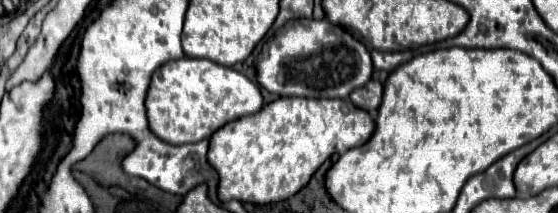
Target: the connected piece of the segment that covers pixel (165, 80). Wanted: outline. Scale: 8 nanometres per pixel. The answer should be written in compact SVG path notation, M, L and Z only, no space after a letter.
M177 59L157 69L147 91L147 117L151 131L169 143L197 143L209 139L225 123L259 113L263 95L239 71L209 59Z

